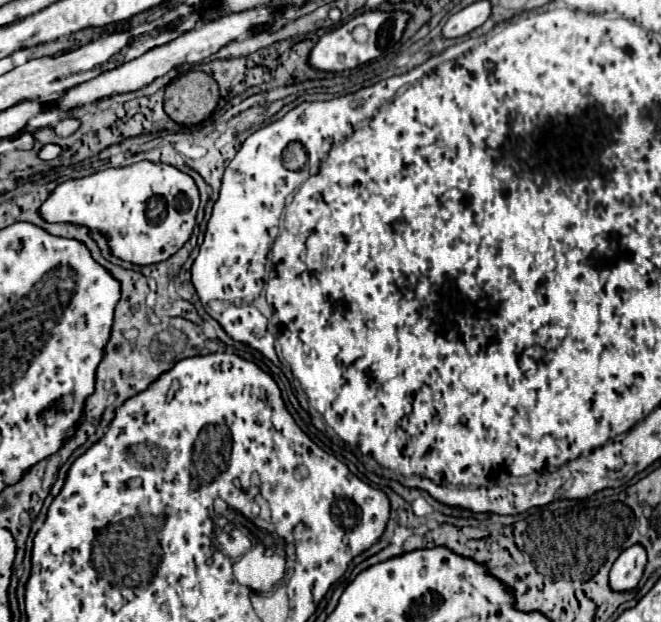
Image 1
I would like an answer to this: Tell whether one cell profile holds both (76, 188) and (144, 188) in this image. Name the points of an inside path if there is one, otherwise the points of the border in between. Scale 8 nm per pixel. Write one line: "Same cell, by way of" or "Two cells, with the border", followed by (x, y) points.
Same cell, by way of (110, 191)

